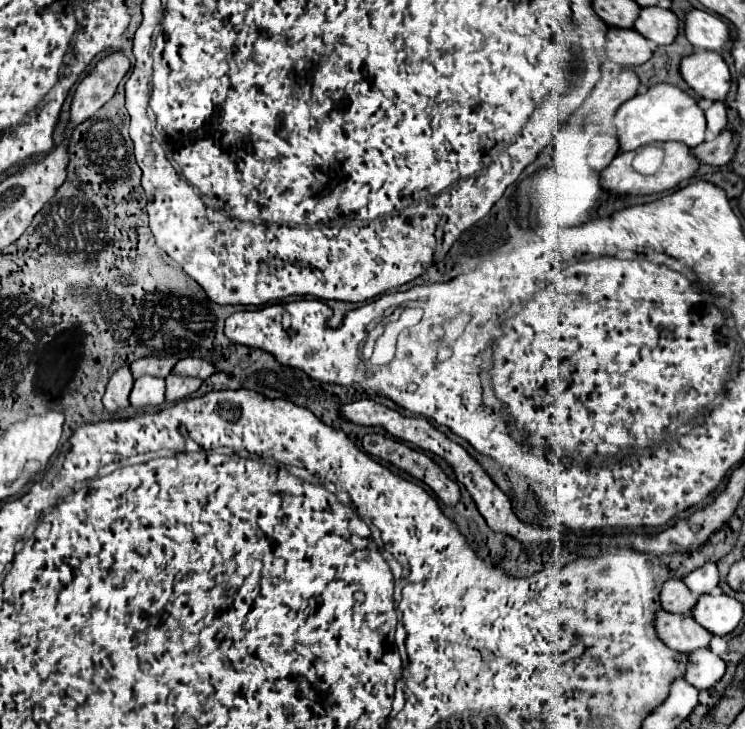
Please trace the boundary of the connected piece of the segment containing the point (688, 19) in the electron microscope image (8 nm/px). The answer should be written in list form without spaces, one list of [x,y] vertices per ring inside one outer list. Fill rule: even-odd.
[[[693,7],[685,15],[685,35],[695,49],[721,51],[729,39],[729,27],[719,17]]]

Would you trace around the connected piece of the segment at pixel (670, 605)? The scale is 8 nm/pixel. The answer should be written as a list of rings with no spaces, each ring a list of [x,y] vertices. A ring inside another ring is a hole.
[[[681,579],[665,581],[665,585],[661,589],[661,607],[665,611],[689,615],[695,601],[697,601],[697,597],[687,589],[687,585]]]

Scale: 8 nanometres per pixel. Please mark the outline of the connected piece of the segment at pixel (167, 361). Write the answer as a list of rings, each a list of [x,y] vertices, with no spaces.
[[[143,357],[137,359],[135,363],[131,363],[131,371],[133,377],[141,377],[141,375],[155,375],[155,377],[167,377],[171,373],[171,367],[175,367],[179,359],[175,357]]]

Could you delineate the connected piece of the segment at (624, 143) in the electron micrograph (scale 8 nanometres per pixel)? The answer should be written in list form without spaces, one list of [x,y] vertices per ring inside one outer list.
[[[659,83],[649,87],[645,93],[637,93],[635,99],[629,99],[615,111],[615,135],[619,139],[621,151],[633,151],[647,143],[661,141],[679,141],[687,147],[697,147],[705,137],[705,115],[693,97],[689,97],[679,87],[671,87],[669,83]]]

